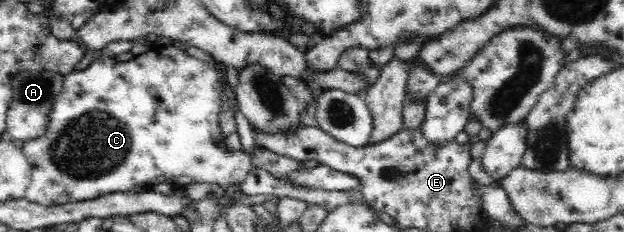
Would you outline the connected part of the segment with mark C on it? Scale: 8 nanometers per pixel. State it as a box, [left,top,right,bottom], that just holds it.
[21,45,252,206]

